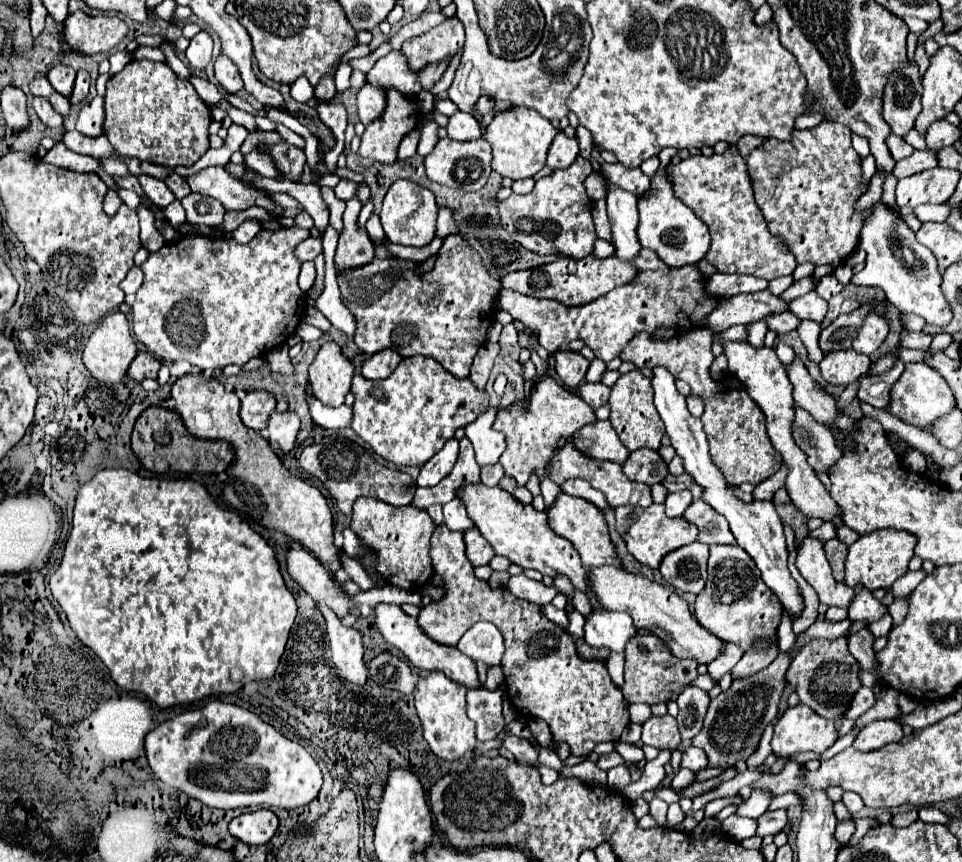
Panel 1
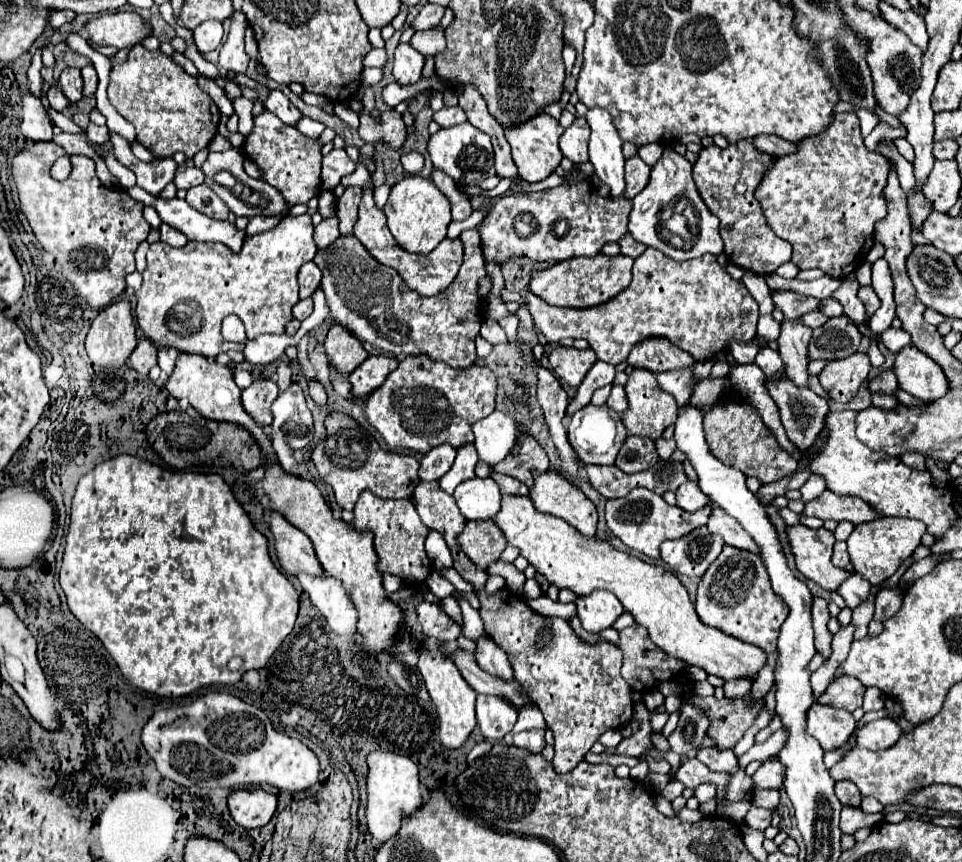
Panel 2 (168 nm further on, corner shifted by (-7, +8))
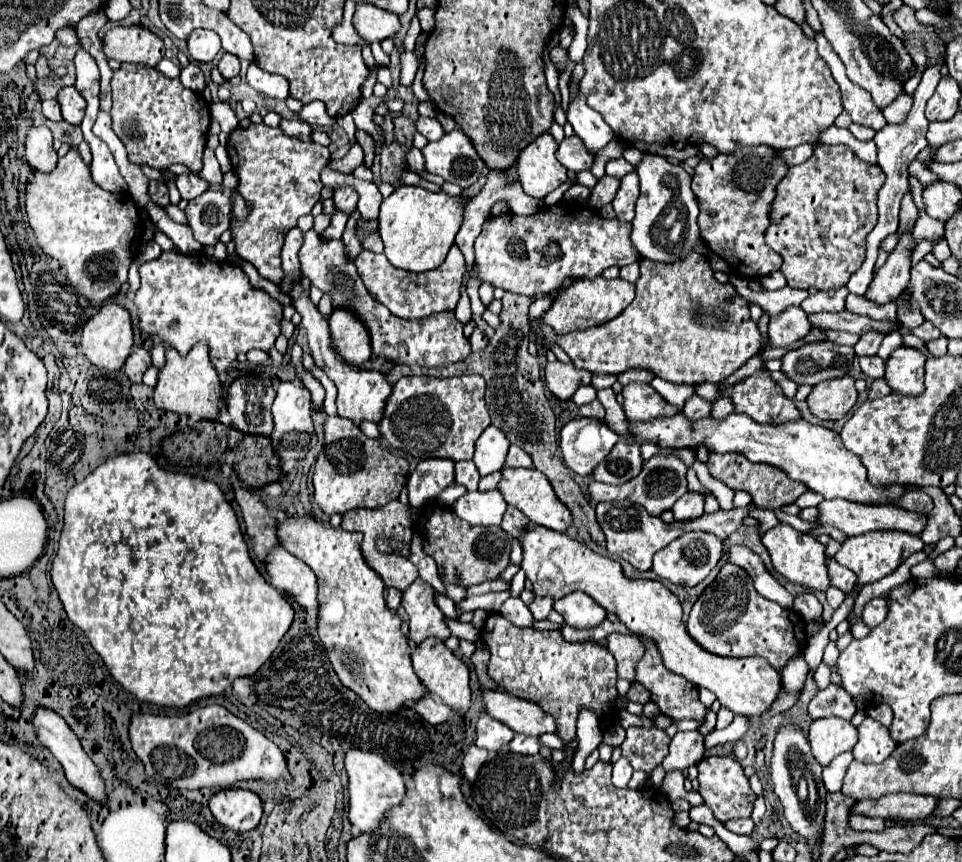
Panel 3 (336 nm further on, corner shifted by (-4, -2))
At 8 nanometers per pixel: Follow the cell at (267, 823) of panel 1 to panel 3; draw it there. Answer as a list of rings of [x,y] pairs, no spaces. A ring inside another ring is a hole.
[[[227,789],[215,793],[209,799],[209,809],[221,825],[237,833],[255,829],[263,817],[261,799],[253,791],[245,789]]]

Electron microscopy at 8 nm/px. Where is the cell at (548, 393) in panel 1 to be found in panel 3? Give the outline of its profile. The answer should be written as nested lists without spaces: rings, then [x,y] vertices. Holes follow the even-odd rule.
[[[653,455],[649,461],[645,461],[643,471],[635,479],[631,479],[623,485],[607,485],[607,483],[599,483],[599,481],[591,481],[589,483],[589,495],[591,495],[591,501],[595,501],[595,503],[629,499],[631,503],[643,505],[651,515],[661,515],[661,511],[671,509],[673,503],[683,493],[687,493],[685,471],[687,471],[687,467],[681,459],[671,457],[671,455]]]

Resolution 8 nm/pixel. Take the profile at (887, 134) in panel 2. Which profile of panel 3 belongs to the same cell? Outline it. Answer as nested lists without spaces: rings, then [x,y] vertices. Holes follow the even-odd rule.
[[[945,53],[939,57],[939,61],[935,65],[931,65],[931,67],[925,69],[923,79],[921,79],[921,83],[919,83],[919,87],[915,91],[913,109],[911,109],[907,121],[903,125],[885,125],[881,131],[877,131],[877,135],[873,139],[875,145],[877,145],[877,149],[879,149],[879,157],[877,157],[879,159],[879,167],[885,171],[887,181],[885,181],[885,185],[879,191],[879,203],[877,203],[879,205],[879,223],[875,225],[875,229],[867,237],[867,257],[865,257],[865,263],[861,265],[861,269],[855,275],[851,275],[851,279],[847,283],[847,289],[853,291],[853,293],[857,293],[857,295],[863,295],[867,291],[869,283],[871,283],[873,265],[875,265],[877,255],[879,255],[879,243],[885,237],[889,237],[889,235],[893,235],[897,231],[897,225],[899,225],[899,205],[901,205],[901,199],[903,199],[903,195],[907,191],[907,185],[909,185],[907,183],[907,177],[909,177],[907,167],[917,157],[917,153],[923,147],[927,147],[925,133],[927,133],[927,127],[929,127],[929,119],[925,117],[925,103],[933,95],[939,79],[941,79],[941,67],[943,65],[945,65]],[[923,121],[925,121],[925,125],[923,125]]]

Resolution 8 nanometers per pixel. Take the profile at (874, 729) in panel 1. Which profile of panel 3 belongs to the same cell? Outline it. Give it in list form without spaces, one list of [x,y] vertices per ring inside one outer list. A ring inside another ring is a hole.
[[[867,713],[865,714],[865,719],[857,727],[859,741],[853,747],[853,755],[857,761],[881,763],[895,751],[897,743],[891,739],[887,727],[883,727],[879,721],[875,721]]]

